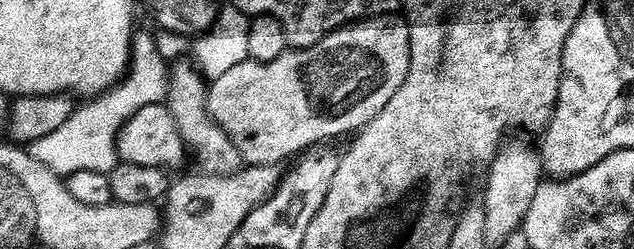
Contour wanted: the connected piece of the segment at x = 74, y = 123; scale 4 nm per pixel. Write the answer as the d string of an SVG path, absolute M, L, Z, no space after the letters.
M134 30L133 40L129 46L129 65L120 80L100 95L92 96L88 101L78 106L47 137L39 137L39 141L28 144L27 150L39 165L47 165L56 175L67 177L76 171L100 171L103 165L113 165L118 162L117 134L122 125L131 117L131 113L139 113L143 105L164 103L167 93L167 60L163 58L153 40L152 30Z

